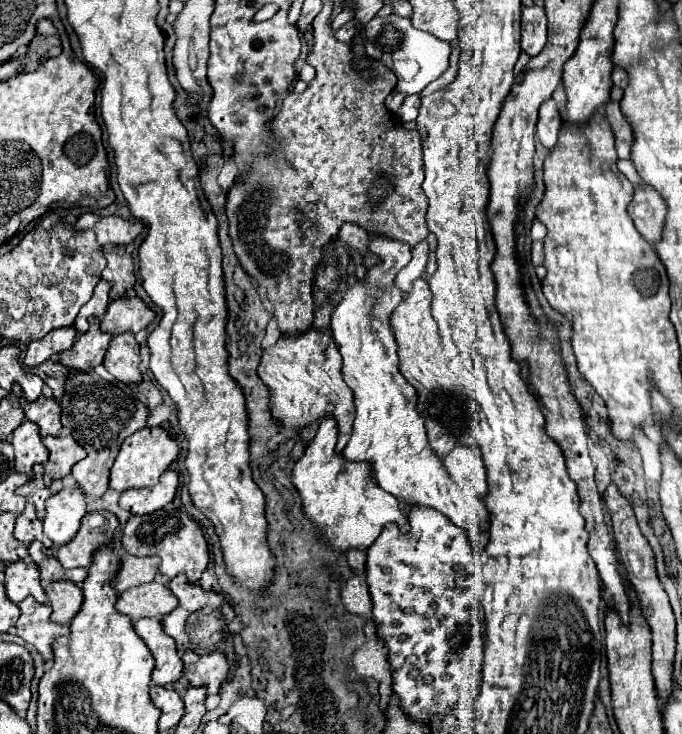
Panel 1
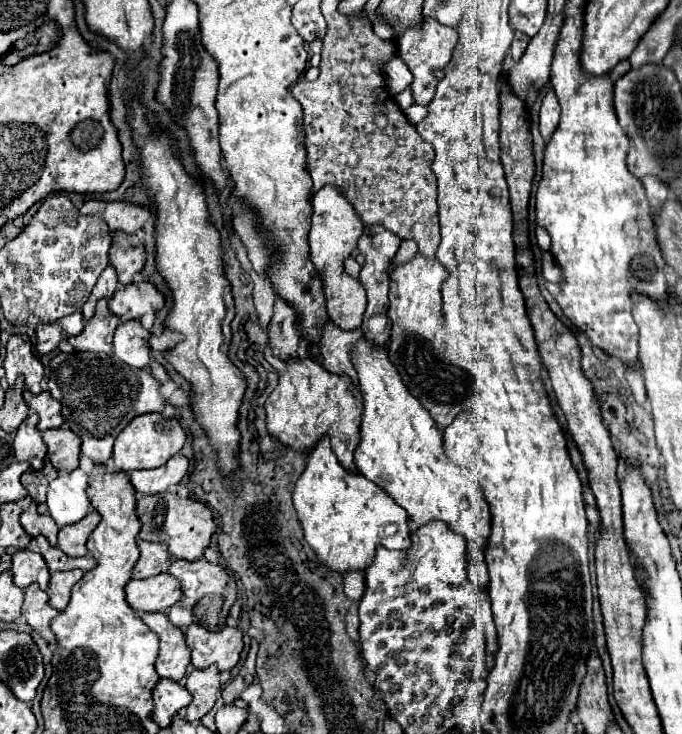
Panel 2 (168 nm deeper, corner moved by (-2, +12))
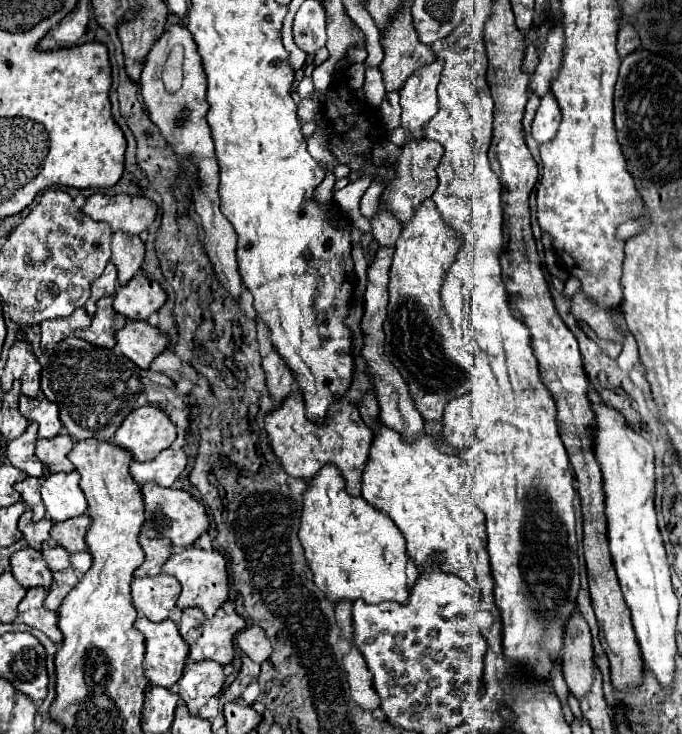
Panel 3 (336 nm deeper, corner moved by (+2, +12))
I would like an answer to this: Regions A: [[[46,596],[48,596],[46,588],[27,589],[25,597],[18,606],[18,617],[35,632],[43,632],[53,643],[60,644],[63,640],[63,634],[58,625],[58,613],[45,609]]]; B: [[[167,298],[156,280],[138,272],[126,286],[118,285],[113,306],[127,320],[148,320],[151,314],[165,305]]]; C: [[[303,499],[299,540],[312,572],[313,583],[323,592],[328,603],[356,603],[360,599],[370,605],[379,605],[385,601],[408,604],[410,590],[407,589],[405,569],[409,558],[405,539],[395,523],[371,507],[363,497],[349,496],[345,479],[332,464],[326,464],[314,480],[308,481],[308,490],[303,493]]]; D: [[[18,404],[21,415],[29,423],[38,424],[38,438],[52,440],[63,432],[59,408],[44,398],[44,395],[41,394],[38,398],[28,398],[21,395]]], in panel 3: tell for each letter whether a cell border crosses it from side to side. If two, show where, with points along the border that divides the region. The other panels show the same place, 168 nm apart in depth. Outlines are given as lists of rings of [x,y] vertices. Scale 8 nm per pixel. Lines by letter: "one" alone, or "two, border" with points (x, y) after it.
A: one
B: one
C: one
D: one

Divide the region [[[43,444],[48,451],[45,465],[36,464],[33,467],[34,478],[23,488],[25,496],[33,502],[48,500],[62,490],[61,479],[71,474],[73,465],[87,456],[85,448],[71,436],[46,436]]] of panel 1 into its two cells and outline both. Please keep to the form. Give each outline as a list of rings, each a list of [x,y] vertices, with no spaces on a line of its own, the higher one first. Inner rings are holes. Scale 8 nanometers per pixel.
[[[73,435],[46,436],[42,439],[48,451],[48,460],[44,465],[44,482],[47,484],[71,474],[73,465],[87,456],[85,448],[73,439]]]
[[[36,464],[33,467],[34,478],[30,479],[31,482],[23,488],[25,490],[25,496],[33,502],[43,502],[48,500],[51,496],[54,496],[62,490],[61,479],[52,480],[51,483],[44,482],[44,465]]]

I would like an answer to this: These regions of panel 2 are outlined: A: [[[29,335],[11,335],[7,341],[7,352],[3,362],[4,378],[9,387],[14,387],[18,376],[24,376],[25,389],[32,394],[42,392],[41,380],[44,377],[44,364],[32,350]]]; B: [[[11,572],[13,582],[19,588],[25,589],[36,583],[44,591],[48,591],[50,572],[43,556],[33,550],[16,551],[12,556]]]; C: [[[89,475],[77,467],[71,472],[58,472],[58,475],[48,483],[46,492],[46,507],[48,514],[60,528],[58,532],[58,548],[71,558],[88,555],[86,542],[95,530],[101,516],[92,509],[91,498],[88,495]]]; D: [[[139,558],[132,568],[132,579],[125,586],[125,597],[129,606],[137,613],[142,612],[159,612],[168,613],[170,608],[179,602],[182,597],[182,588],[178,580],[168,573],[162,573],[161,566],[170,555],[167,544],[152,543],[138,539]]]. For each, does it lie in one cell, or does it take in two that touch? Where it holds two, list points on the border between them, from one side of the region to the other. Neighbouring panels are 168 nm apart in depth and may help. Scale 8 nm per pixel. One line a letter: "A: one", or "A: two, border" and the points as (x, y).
A: one
B: one
C: two, border (91, 508), (81, 519), (64, 525), (60, 529)
D: two, border (162, 573), (147, 577), (132, 579)

